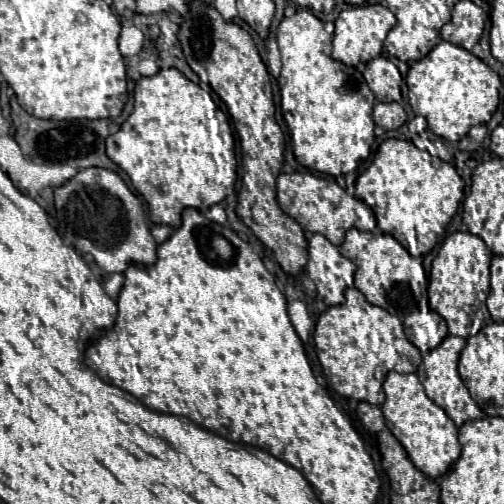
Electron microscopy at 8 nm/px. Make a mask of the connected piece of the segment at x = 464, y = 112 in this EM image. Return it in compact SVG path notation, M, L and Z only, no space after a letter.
M446 41L410 65L406 83L414 113L428 121L434 135L452 143L466 137L470 127L488 123L500 103L500 77L470 51Z

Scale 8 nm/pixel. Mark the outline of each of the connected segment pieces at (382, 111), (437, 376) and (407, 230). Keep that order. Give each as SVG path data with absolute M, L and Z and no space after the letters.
M376 103L372 117L374 123L386 131L398 129L400 125L406 123L406 111L402 109L400 103Z
M448 335L434 351L430 351L428 355L424 355L424 359L422 359L422 363L420 363L418 371L416 371L420 383L422 383L424 389L426 389L426 395L428 395L436 405L440 405L440 407L448 413L448 417L450 417L458 427L460 427L464 421L484 417L482 409L480 409L480 407L476 405L476 401L470 397L470 393L468 393L464 381L462 381L460 375L458 375L458 357L460 357L460 351L464 349L464 345L466 345L466 339Z
M386 139L378 147L370 167L362 175L358 175L356 197L362 199L366 205L370 205L370 209L374 211L374 215L376 215L374 233L378 231L378 233L392 235L394 239L398 239L402 243L402 247L406 247L410 251L412 257L420 257L420 255L430 253L436 247L436 243L444 237L446 225L450 223L450 219L458 211L460 201L464 197L464 181L460 179L460 175L456 173L452 163L446 163L437 157L436 163L434 163L434 159L428 151L418 149L410 141Z

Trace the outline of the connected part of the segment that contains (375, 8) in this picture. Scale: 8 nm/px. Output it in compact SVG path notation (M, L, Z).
M376 3L376 5L360 5L360 7L348 7L344 9L336 21L334 21L334 51L332 57L346 63L346 65L358 65L358 63L368 63L370 59L376 59L382 53L382 43L388 35L388 31L396 25L394 13Z

